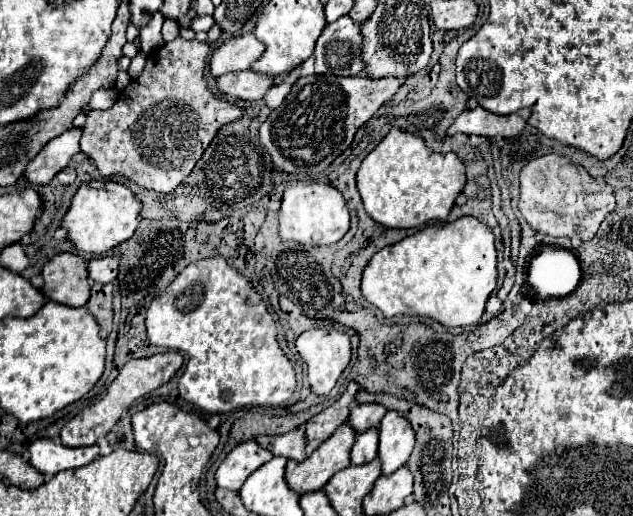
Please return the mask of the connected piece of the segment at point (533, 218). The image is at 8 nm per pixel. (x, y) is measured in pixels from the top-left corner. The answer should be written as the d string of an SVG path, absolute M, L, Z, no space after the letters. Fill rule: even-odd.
M545 154L529 162L521 170L521 202L519 208L525 220L537 230L549 236L567 236L579 240L591 240L607 214L615 208L613 188L593 176L569 158L559 154Z

